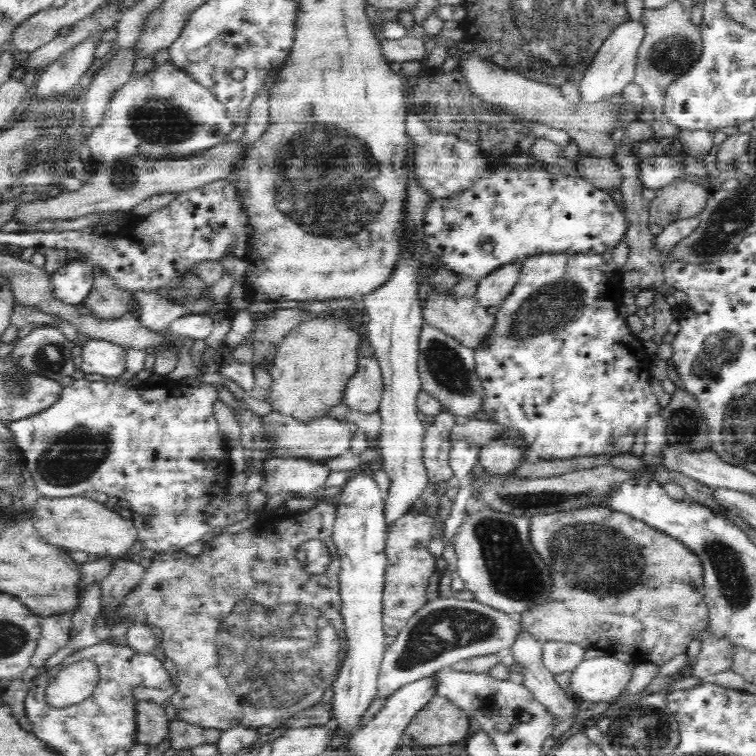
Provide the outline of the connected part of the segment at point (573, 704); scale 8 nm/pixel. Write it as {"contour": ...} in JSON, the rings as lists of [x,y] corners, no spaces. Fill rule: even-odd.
{"contour":[[[522,630],[519,632],[519,637],[516,637],[515,643],[509,648],[509,653],[514,657],[515,663],[522,666],[520,672],[521,682],[526,685],[526,688],[530,689],[535,700],[538,700],[547,710],[556,715],[557,725],[554,725],[552,736],[556,736],[556,738],[562,736],[576,721],[574,714],[578,713],[578,704],[575,698],[566,697],[566,693],[556,683],[555,675],[544,666],[543,643],[534,638],[528,631]]]}

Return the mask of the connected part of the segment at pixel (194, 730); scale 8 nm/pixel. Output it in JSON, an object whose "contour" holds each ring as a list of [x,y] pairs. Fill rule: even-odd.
{"contour":[[[178,716],[169,721],[169,741],[171,747],[178,751],[200,744],[216,744],[222,733],[220,729],[192,725]]]}

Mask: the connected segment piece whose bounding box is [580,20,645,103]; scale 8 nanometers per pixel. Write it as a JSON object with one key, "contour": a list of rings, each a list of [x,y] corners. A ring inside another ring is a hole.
{"contour":[[[630,20],[620,24],[610,36],[602,43],[597,56],[590,62],[590,67],[583,75],[580,86],[580,101],[593,103],[608,101],[611,97],[623,92],[624,88],[635,80],[637,50],[644,38],[644,26],[640,21]]]}

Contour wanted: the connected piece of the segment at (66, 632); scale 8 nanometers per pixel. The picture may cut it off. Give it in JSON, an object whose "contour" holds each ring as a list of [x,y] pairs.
{"contour":[[[74,611],[56,613],[50,616],[39,615],[41,635],[30,664],[36,668],[44,665],[46,660],[58,650],[68,646],[72,638],[72,616]]]}

